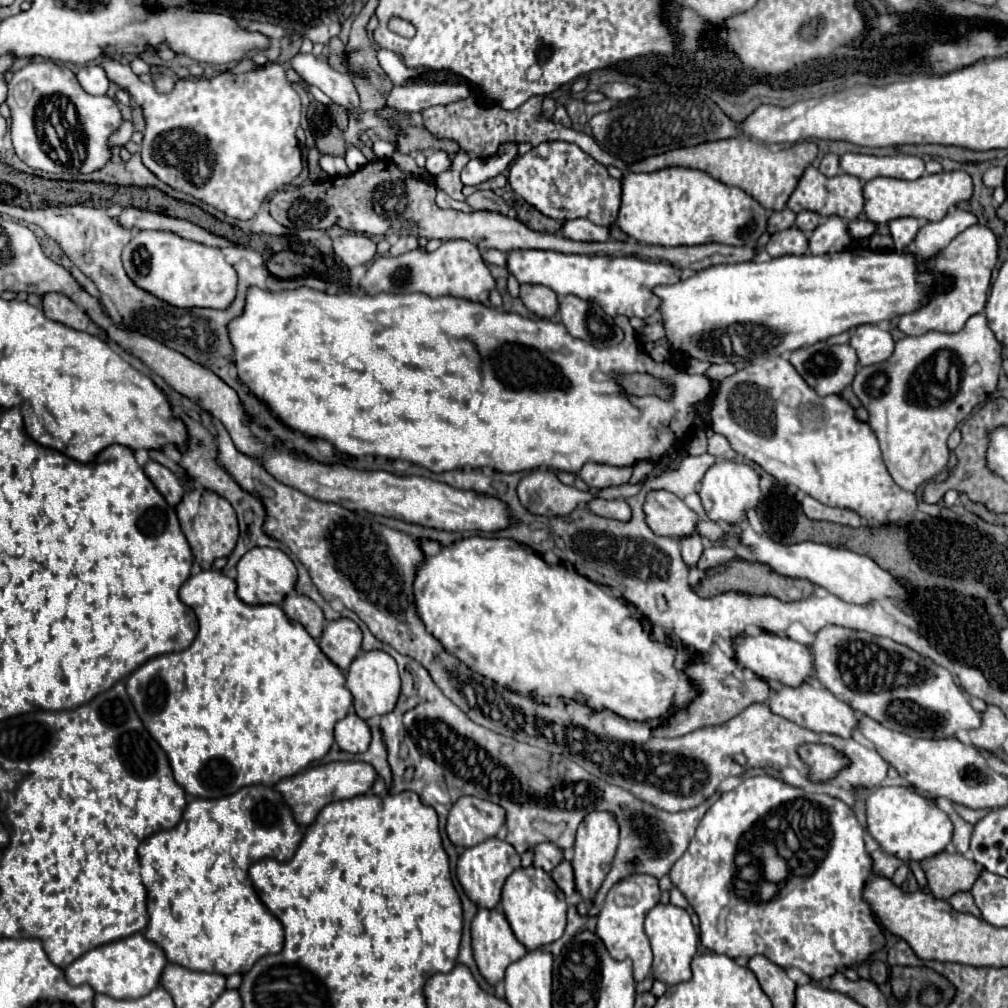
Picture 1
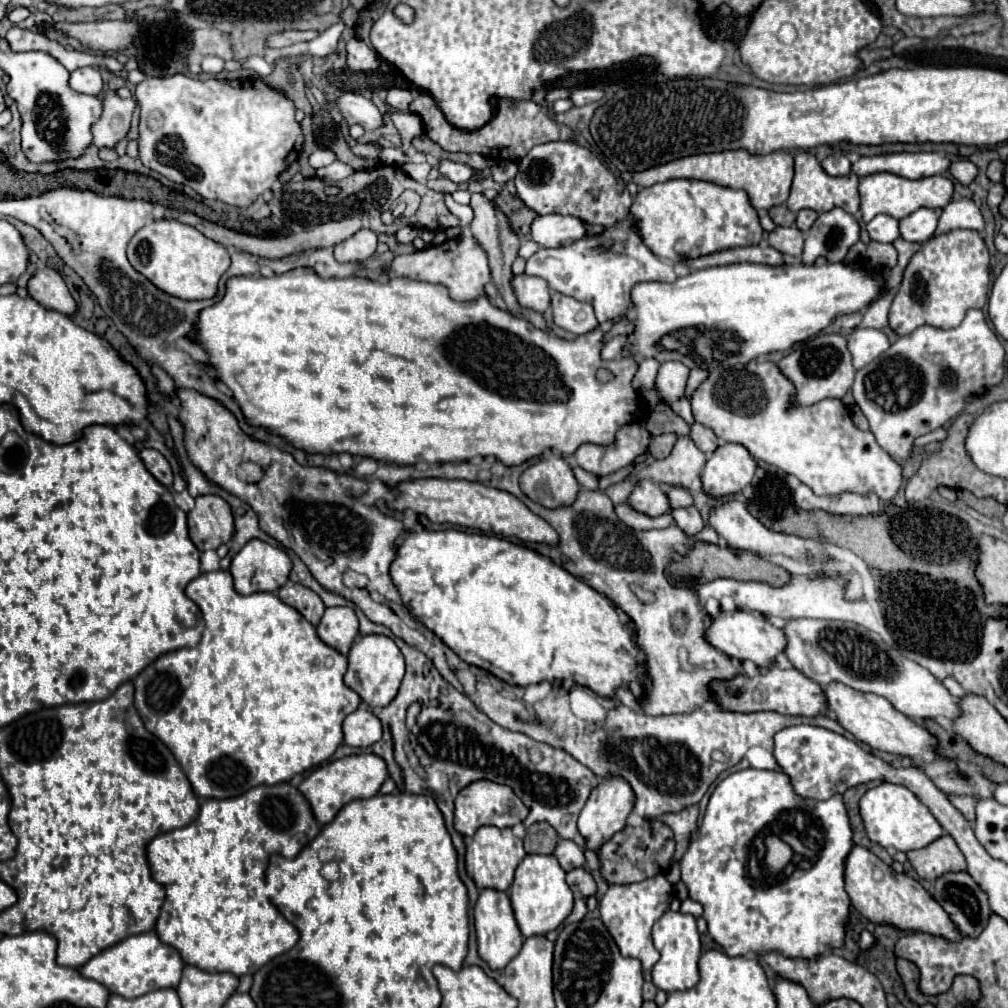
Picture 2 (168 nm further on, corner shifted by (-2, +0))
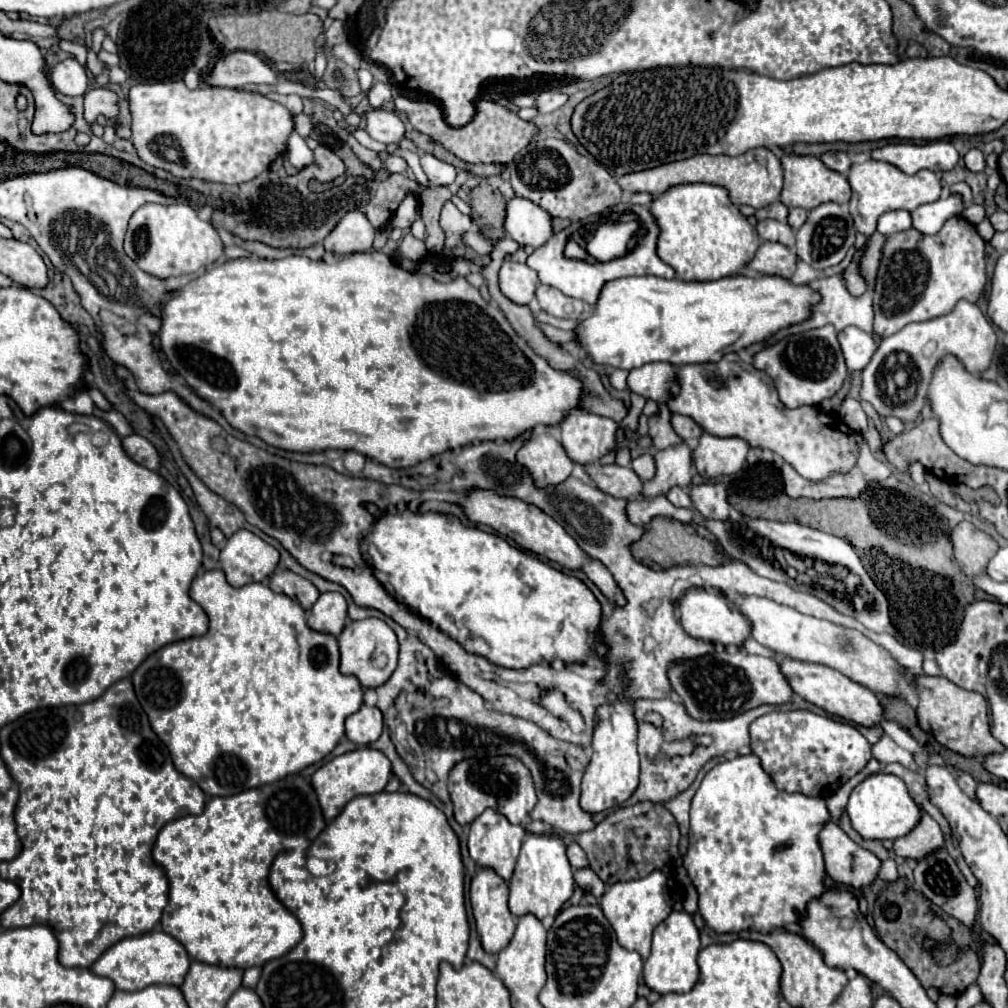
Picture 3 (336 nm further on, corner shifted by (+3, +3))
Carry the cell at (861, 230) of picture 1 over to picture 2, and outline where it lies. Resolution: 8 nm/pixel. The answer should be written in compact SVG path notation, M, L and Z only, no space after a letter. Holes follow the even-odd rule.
M880 214L872 222L868 222L866 232L868 232L870 240L878 240L878 242L894 242L900 236L898 220L892 216L886 216L886 214Z

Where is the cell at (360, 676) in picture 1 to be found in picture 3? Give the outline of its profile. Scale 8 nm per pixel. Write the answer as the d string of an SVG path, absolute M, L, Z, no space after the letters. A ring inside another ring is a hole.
M367 617L361 621L351 621L337 635L341 649L341 673L355 675L363 687L379 687L383 685L397 667L399 645L393 629L377 617Z

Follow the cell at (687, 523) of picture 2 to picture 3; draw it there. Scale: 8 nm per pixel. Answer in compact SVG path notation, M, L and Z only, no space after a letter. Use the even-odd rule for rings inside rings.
M671 487L667 493L667 499L679 507L691 507L691 499L683 487Z

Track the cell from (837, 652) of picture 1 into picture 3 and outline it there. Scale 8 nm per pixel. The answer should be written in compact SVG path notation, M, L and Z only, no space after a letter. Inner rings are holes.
M743 595L737 609L749 619L751 637L763 647L769 647L775 653L783 653L785 657L795 657L799 661L833 667L843 675L851 677L853 681L867 685L877 695L901 695L895 681L895 673L905 675L903 669L899 669L895 661L887 657L885 649L875 645L863 633L855 629L843 629L835 623L817 617L803 615L791 607L779 605L767 597L757 597L757 595Z

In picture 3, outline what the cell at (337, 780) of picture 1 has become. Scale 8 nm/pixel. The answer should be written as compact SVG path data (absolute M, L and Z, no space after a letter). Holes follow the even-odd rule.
M365 747L365 749L343 753L331 761L327 761L321 769L315 771L311 783L315 785L315 791L319 793L319 803L323 805L323 815L327 817L327 821L333 821L353 797L383 791L389 777L391 777L391 761L381 751Z

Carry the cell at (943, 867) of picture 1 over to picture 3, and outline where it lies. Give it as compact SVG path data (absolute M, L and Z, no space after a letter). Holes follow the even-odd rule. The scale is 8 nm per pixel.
M921 811L919 823L907 835L897 837L893 841L893 851L899 857L919 859L931 853L931 849L939 849L943 845L945 845L945 839L943 839L941 827L925 811Z

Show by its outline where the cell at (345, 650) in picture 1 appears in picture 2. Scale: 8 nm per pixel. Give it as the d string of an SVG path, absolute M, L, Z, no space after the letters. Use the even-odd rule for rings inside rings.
M348 606L326 608L316 630L322 642L346 656L358 638L358 618Z

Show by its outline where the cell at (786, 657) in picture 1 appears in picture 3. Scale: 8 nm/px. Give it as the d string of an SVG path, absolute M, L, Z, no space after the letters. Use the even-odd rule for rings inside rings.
M691 587L677 599L677 605L681 611L679 621L691 637L739 647L751 633L751 629L747 629L747 617L743 617L739 609L735 609L731 601L725 601L725 597L717 591L697 591L695 587Z

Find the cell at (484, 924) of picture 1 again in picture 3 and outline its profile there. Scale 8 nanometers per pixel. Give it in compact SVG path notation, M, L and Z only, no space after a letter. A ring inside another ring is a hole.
M485 867L477 869L471 883L471 907L481 937L481 945L489 953L499 953L499 949L503 949L503 945L511 941L511 933L515 933L515 917L507 907L507 895L509 895L507 883L493 869L485 869Z

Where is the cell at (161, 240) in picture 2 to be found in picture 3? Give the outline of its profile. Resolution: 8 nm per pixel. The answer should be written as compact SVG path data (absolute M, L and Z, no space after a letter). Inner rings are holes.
M145 203L129 219L125 253L149 275L165 279L171 275L195 275L201 269L213 265L223 257L223 243L215 227L209 221L199 219L191 205Z

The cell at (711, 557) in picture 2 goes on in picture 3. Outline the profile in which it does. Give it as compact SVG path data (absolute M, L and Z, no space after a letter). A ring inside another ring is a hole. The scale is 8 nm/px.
M653 517L649 527L645 529L643 537L635 543L631 543L631 553L635 557L635 561L647 565L647 567L671 567L671 565L679 565L679 563L689 563L689 565L721 565L723 561L727 561L727 557L717 555L717 545L709 543L707 539L699 537L691 525L683 525L675 519L669 517Z

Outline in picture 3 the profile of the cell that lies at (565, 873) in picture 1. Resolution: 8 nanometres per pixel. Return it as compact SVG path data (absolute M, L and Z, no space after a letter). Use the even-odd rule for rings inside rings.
M589 867L575 871L575 883L577 883L583 891L593 893L597 899L605 893L605 883L603 883Z

